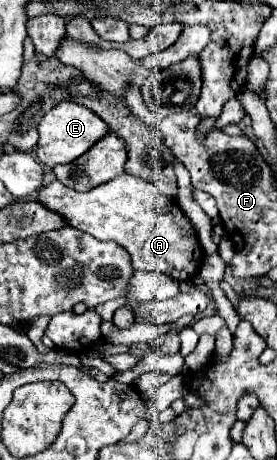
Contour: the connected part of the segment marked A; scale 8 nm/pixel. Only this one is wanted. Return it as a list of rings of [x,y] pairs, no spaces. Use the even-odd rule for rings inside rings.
[[[121,173],[87,193],[79,193],[53,181],[41,187],[35,199],[49,211],[59,211],[67,225],[87,229],[95,239],[119,243],[131,255],[133,269],[155,271],[181,281],[191,281],[201,271],[205,251],[197,239],[195,227],[179,209],[177,201],[159,195],[153,183],[147,183],[145,179]]]

